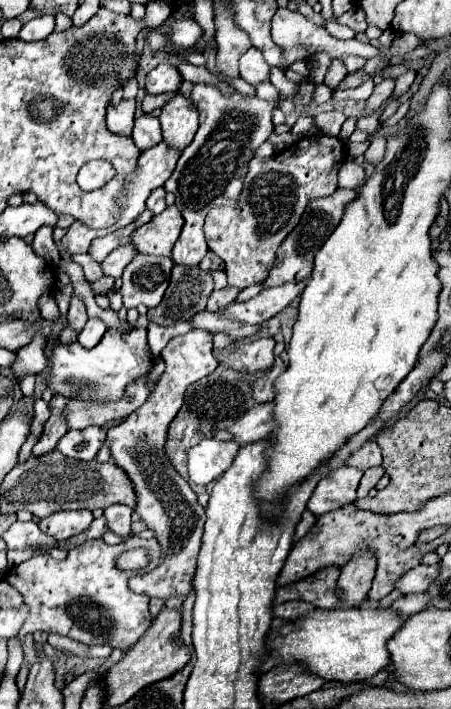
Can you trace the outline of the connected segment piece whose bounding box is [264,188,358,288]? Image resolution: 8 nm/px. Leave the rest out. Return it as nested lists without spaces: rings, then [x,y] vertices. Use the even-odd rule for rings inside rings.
[[[338,188],[332,196],[326,196],[322,200],[312,200],[306,208],[306,212],[302,214],[300,224],[282,240],[278,252],[276,252],[276,264],[272,266],[268,278],[264,280],[264,288],[272,288],[272,286],[280,286],[280,284],[288,284],[294,280],[308,280],[314,268],[314,256],[316,252],[322,248],[322,244],[328,240],[328,236],[336,230],[336,226],[342,220],[342,214],[346,210],[346,206],[356,200],[358,192],[356,190],[348,190],[348,188]]]

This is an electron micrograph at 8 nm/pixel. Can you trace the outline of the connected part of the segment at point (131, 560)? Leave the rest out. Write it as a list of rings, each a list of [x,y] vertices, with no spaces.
[[[128,550],[118,560],[118,566],[124,570],[140,570],[146,564],[148,564],[148,552],[146,550]]]

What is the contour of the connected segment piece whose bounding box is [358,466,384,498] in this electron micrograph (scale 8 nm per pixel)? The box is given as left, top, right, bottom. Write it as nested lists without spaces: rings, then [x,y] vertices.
[[[378,466],[378,468],[370,468],[370,470],[366,470],[364,472],[364,476],[362,476],[362,480],[360,480],[360,488],[358,488],[358,496],[360,498],[366,498],[368,496],[368,492],[376,486],[376,482],[382,478],[382,474],[384,474],[384,470]]]

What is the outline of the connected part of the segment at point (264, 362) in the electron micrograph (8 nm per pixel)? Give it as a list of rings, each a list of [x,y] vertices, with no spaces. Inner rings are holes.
[[[260,338],[252,344],[232,350],[232,352],[220,350],[220,352],[216,352],[216,358],[240,372],[254,374],[258,370],[268,370],[274,364],[274,352],[272,352],[274,344],[276,344],[274,338]]]

